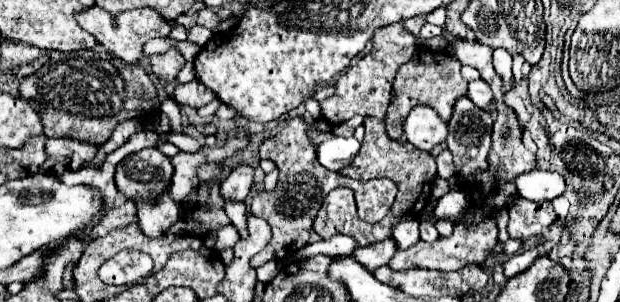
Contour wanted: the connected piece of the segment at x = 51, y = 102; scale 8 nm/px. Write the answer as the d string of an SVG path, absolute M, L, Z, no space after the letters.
M102 46L52 56L38 72L22 80L20 96L30 100L38 112L44 110L42 122L46 136L78 138L98 146L110 140L118 124L132 118L146 118L150 114L142 108L142 100L152 102L152 116L160 110L156 86L144 68L106 54Z

